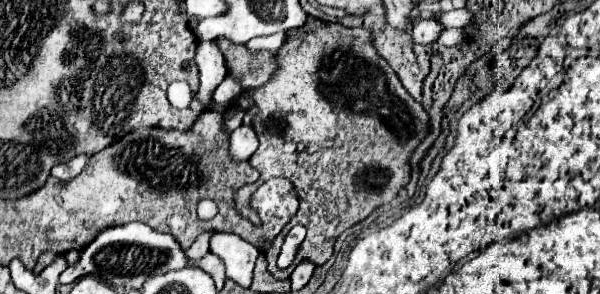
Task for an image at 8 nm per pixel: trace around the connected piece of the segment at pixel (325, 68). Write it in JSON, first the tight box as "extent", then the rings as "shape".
{"extent":[235,16,429,278],"shape":[[[309,16],[305,26],[287,32],[285,44],[275,54],[275,62],[277,70],[271,74],[269,82],[259,88],[249,88],[243,94],[249,96],[253,100],[253,106],[259,110],[251,122],[259,138],[259,148],[249,158],[249,164],[257,168],[261,176],[257,182],[243,186],[235,194],[235,204],[239,212],[245,210],[245,218],[256,226],[261,226],[259,216],[249,206],[249,199],[255,194],[255,190],[263,182],[277,176],[287,178],[295,186],[295,192],[299,196],[299,212],[293,216],[291,224],[285,226],[281,234],[265,248],[269,272],[275,278],[289,278],[291,270],[281,270],[277,266],[277,256],[287,232],[295,224],[307,226],[307,236],[297,250],[295,262],[301,262],[303,258],[313,260],[313,264],[317,266],[327,262],[333,254],[333,244],[343,230],[365,220],[377,206],[393,200],[395,194],[409,182],[409,156],[427,134],[429,116],[423,106],[403,88],[393,68],[375,52],[371,34],[365,28],[347,28],[337,22],[325,22]]]}

